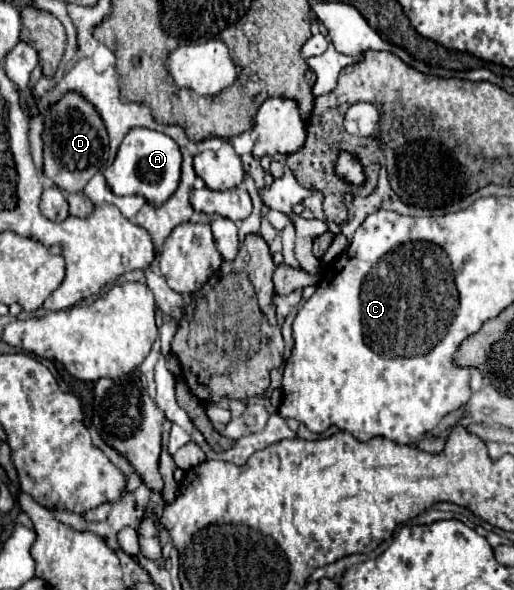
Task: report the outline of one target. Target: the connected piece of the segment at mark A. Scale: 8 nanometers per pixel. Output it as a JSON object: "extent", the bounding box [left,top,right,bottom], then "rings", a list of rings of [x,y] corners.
{"extent":[104,128,182,206],"rings":[[[132,128],[120,144],[114,164],[104,172],[104,178],[116,196],[136,194],[136,196],[142,196],[148,204],[160,206],[178,188],[180,164],[182,164],[180,148],[170,136],[148,128]]]}

